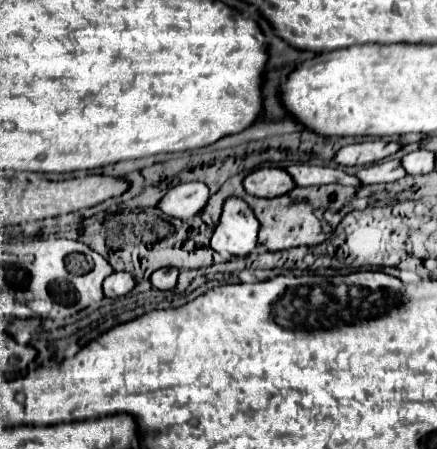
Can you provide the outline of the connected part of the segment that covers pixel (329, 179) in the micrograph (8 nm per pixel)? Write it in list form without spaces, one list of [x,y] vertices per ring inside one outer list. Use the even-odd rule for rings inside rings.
[[[294,164],[286,168],[290,172],[290,176],[294,178],[294,182],[298,186],[316,186],[316,184],[346,184],[346,186],[360,186],[362,182],[358,182],[356,176],[346,174],[342,170],[336,168],[328,168],[328,166],[308,166],[308,164]]]

